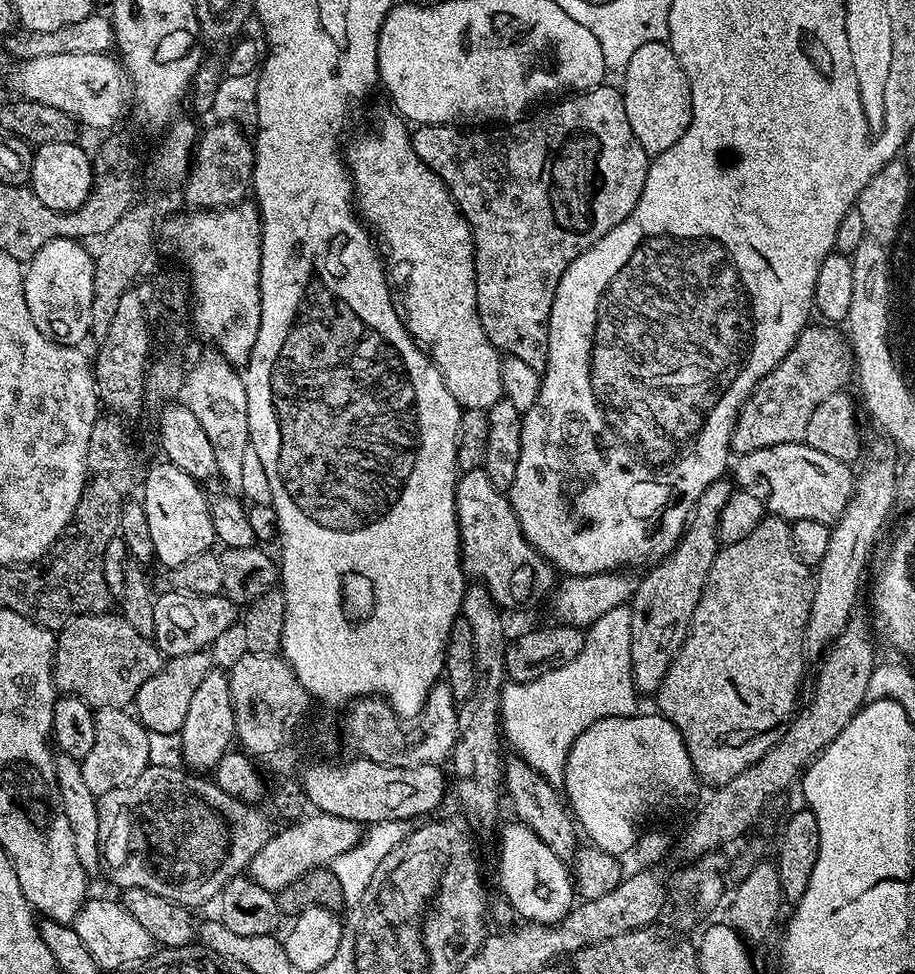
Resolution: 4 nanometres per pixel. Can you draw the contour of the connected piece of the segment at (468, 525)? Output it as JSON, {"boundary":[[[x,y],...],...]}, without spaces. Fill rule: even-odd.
{"boundary":[[[483,468],[459,473],[456,482],[456,521],[460,531],[460,554],[465,573],[473,581],[482,582],[501,609],[532,608],[552,592],[558,580],[557,569],[522,534],[522,526],[514,514],[512,503],[506,499],[505,493],[496,489],[494,482],[490,482]]]}

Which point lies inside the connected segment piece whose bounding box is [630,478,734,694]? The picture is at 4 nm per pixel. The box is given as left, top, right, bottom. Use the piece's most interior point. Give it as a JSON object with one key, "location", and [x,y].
{"location":[662,607]}

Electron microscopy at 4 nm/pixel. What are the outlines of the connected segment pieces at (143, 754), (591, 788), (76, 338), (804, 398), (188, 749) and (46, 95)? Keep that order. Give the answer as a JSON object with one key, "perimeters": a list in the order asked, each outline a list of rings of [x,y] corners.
{"perimeters":[[[[101,708],[95,713],[94,746],[90,749],[82,766],[82,778],[96,797],[105,796],[110,790],[126,788],[139,781],[140,775],[150,767],[150,733],[140,725],[131,711],[124,708]]],[[[637,714],[635,716],[611,716],[610,718],[602,718],[598,722],[594,722],[586,730],[582,730],[582,734],[578,734],[578,738],[574,738],[574,746],[570,746],[568,757],[566,758],[566,766],[564,767],[564,779],[562,786],[566,795],[566,803],[574,817],[575,823],[584,827],[584,832],[589,836],[591,843],[597,848],[606,850],[611,856],[617,858],[623,857],[623,852],[631,853],[636,847],[637,840],[642,835],[642,827],[640,823],[647,818],[651,812],[668,812],[671,808],[692,808],[695,809],[698,804],[696,795],[702,789],[701,781],[696,778],[696,771],[690,762],[690,754],[686,750],[686,742],[682,742],[682,734],[666,719],[665,716],[653,714],[653,716],[643,716]]],[[[58,238],[47,242],[31,260],[27,261],[24,273],[24,293],[26,306],[30,310],[30,318],[34,318],[34,326],[50,338],[55,344],[65,344],[71,348],[83,345],[92,331],[92,307],[94,306],[94,266],[96,261],[93,253],[87,252],[80,240]]],[[[820,327],[824,328],[804,328],[790,354],[786,354],[786,358],[782,358],[782,362],[778,362],[778,366],[774,366],[774,370],[758,382],[748,401],[740,407],[740,417],[732,431],[733,453],[803,441],[810,414],[814,414],[818,402],[841,391],[844,383],[850,380],[854,372],[854,357],[849,341],[832,329],[835,327]]],[[[214,670],[206,674],[206,679],[200,683],[193,700],[190,701],[190,710],[186,714],[186,722],[182,722],[179,735],[183,763],[189,769],[204,774],[207,773],[207,768],[208,771],[215,769],[217,762],[225,759],[226,753],[236,740],[234,706],[230,702],[230,682],[227,671]]],[[[108,52],[98,54],[49,54],[46,58],[30,58],[17,63],[16,73],[12,76],[12,84],[16,87],[15,95],[25,100],[37,100],[42,106],[55,106],[57,110],[66,110],[76,123],[88,128],[112,128],[130,108],[130,81],[115,55]]]]}

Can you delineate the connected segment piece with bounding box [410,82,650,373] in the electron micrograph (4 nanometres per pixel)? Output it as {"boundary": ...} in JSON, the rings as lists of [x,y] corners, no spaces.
{"boundary":[[[605,82],[599,88],[589,88],[587,92],[578,92],[569,95],[561,104],[540,112],[537,116],[529,115],[507,126],[500,126],[497,132],[484,132],[488,130],[465,130],[460,126],[451,124],[422,124],[411,129],[412,145],[422,158],[422,162],[448,187],[460,213],[466,218],[466,222],[472,227],[472,243],[476,246],[476,309],[482,322],[482,330],[486,330],[486,338],[495,346],[496,351],[504,356],[513,356],[526,366],[534,366],[534,370],[543,373],[548,367],[548,319],[550,310],[554,306],[554,294],[558,290],[558,282],[562,274],[598,238],[602,238],[618,222],[622,222],[638,206],[638,198],[642,198],[642,186],[646,186],[646,174],[650,157],[646,150],[642,150],[642,142],[634,138],[634,130],[630,130],[630,118],[626,118],[626,106],[624,94],[619,87],[611,88],[611,83]]]}

